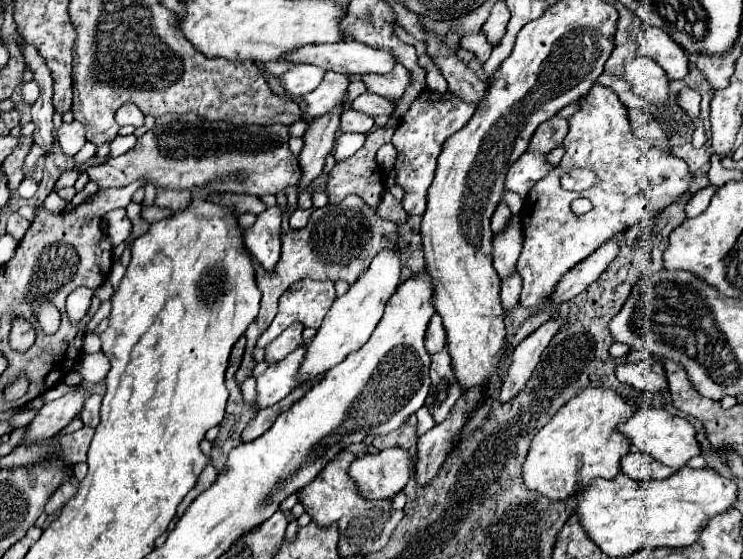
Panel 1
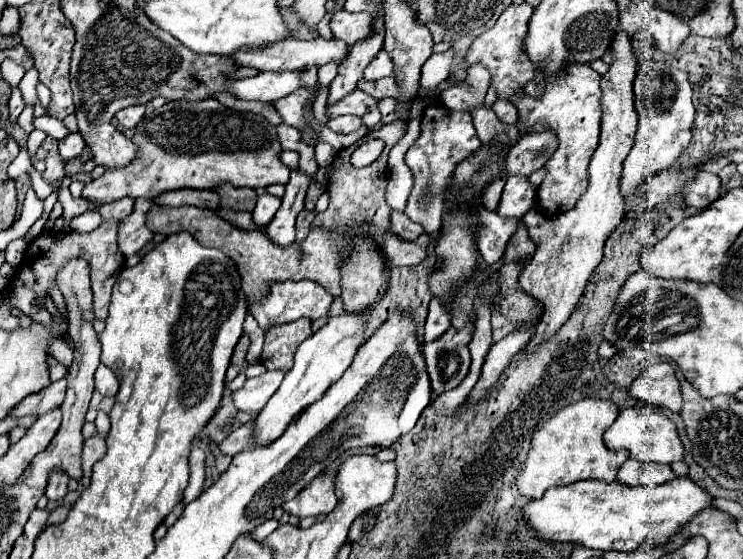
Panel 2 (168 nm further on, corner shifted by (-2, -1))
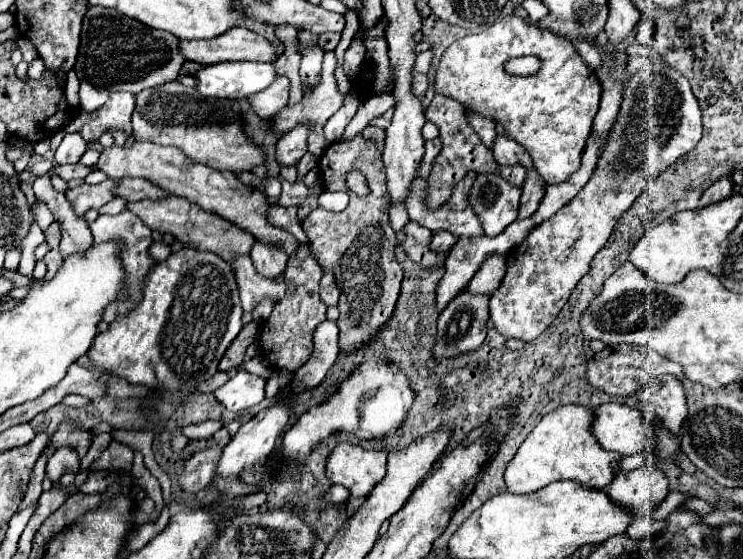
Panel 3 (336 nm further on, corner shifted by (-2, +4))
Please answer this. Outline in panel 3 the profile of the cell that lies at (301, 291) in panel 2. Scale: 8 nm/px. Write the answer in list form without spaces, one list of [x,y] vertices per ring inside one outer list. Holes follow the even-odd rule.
[[[236,258],[236,282],[240,290],[240,300],[244,312],[252,312],[264,298],[280,302],[286,296],[286,282],[278,278],[262,276],[250,258]]]

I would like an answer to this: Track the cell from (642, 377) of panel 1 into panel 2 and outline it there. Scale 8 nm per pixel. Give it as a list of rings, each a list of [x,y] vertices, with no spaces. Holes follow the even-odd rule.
[[[656,363],[644,369],[632,383],[630,395],[654,407],[664,407],[680,415],[682,393],[674,369],[668,363]]]

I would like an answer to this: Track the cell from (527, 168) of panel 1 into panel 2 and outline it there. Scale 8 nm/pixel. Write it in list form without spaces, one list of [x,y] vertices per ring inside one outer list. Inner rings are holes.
[[[514,175],[514,177],[508,177],[504,185],[504,193],[496,207],[496,213],[502,217],[520,219],[532,209],[532,201],[534,201],[534,189],[528,183],[528,179]]]

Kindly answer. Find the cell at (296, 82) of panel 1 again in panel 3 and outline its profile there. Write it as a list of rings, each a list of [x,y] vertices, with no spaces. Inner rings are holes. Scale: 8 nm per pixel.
[[[220,62],[196,74],[198,92],[212,98],[248,98],[276,80],[276,68],[268,62]]]

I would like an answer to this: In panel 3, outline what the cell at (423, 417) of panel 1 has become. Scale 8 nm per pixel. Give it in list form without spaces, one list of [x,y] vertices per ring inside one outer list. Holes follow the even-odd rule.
[[[490,256],[486,262],[482,262],[478,274],[468,284],[470,294],[492,296],[492,292],[498,290],[504,274],[506,274],[506,258],[504,256]]]

